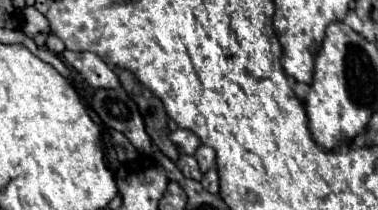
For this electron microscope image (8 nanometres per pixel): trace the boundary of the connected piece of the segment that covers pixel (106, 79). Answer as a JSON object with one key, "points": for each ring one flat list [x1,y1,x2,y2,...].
{"points":[[65,49,63,51,63,61,69,63,71,67,75,67,77,73,81,73,81,77,93,87,93,89,111,89,111,87,117,87,119,85,119,79,117,75,101,61,99,55,95,53,75,53,75,51,69,51]]}

